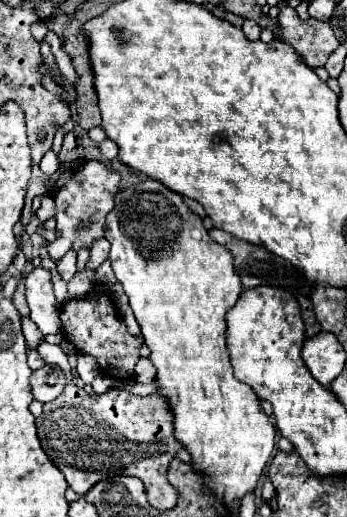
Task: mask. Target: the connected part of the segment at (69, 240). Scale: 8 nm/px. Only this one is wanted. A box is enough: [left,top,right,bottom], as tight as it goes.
[48,161,120,261]

